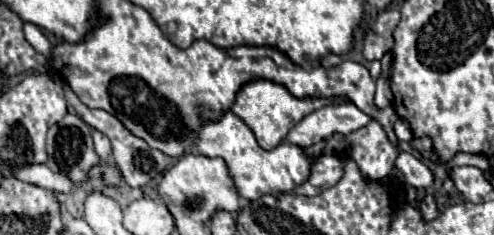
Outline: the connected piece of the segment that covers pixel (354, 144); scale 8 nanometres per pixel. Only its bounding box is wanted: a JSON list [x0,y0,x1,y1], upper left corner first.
[346,120,400,180]

